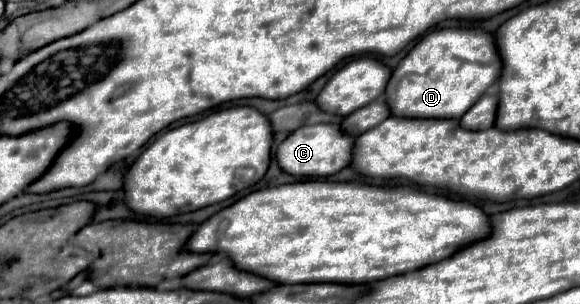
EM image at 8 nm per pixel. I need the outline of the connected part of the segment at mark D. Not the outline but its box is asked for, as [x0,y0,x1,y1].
[386,28,502,120]

